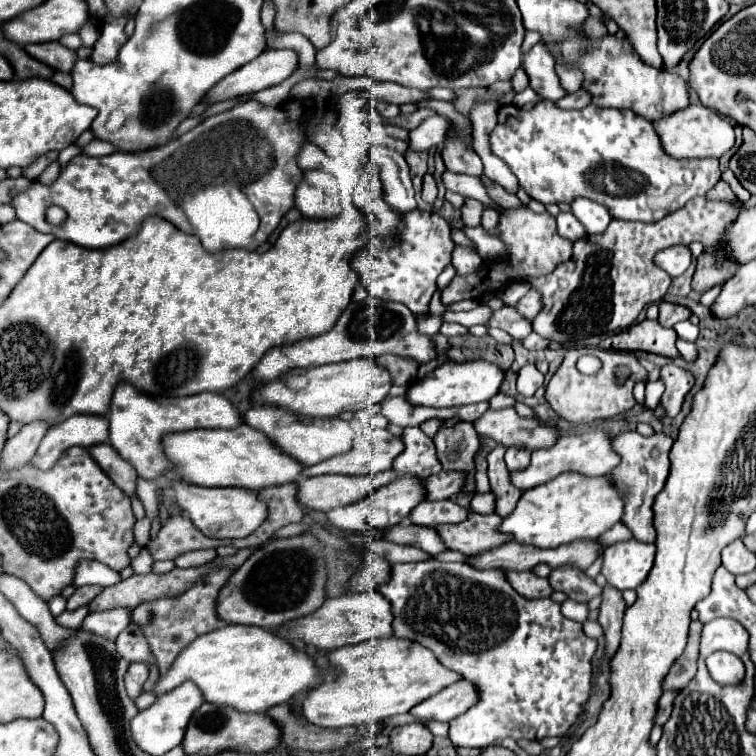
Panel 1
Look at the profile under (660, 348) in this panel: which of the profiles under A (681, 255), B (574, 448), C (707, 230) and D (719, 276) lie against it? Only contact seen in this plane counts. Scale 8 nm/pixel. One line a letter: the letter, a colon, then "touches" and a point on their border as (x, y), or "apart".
A: apart
B: apart
C: touches (626, 328)
D: apart

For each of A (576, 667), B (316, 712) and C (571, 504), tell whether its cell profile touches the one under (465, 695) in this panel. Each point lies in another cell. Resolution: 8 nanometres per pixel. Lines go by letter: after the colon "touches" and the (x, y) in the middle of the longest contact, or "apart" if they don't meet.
A: touches (471, 705)
B: touches (434, 694)
C: apart

